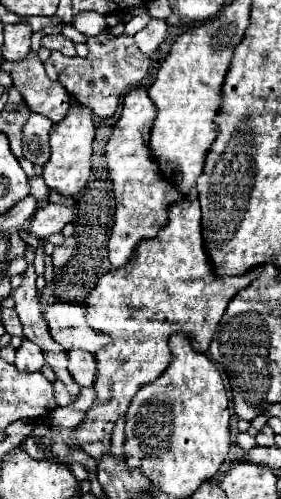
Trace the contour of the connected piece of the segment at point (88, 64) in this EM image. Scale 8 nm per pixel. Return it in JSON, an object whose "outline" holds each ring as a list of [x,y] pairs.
{"outline":[[[101,32],[97,38],[89,38],[89,56],[87,58],[65,58],[63,54],[53,52],[51,62],[57,68],[59,82],[67,88],[73,100],[91,108],[99,118],[111,118],[119,106],[119,100],[137,86],[149,70],[149,58],[141,54],[131,36],[111,38],[107,32]]]}

